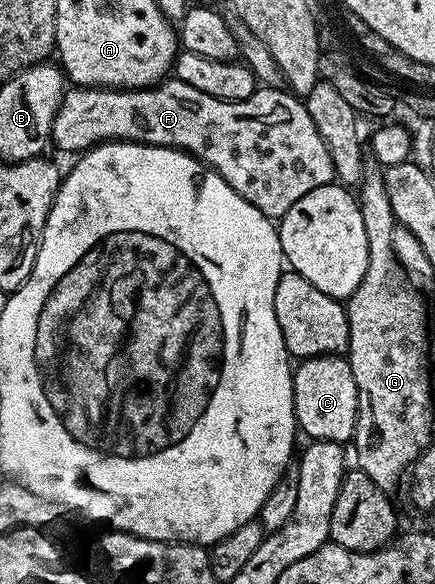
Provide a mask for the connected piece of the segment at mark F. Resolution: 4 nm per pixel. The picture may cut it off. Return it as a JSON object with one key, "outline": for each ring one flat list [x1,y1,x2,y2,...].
{"outline":[[167,78,148,88,70,86,63,91,62,101,56,110,56,118,52,122,50,139,53,147,58,147,62,152,74,152,73,154,84,153,95,144,105,144,107,140,131,140,133,144,155,144,165,148,181,148,182,151,190,153,203,164,213,168,220,174,220,178,224,178,224,182,228,182,228,186,232,186,232,190,236,190,236,194,240,194,240,198,252,202,252,206,256,206,256,210,260,210,265,216,271,218,281,218,288,210,292,210,292,206,296,206,296,202,300,202,300,198,304,198,304,194,325,184,333,184,336,180,332,166,332,154,328,154,328,146,324,142,324,138,320,138,320,130,316,130,316,122,312,122,312,114,308,114,305,103,299,97,281,88,259,87,251,96,243,100,221,100,220,98,212,98,212,94,204,94,204,90,196,90,196,86,188,86,188,82,177,78]]}

